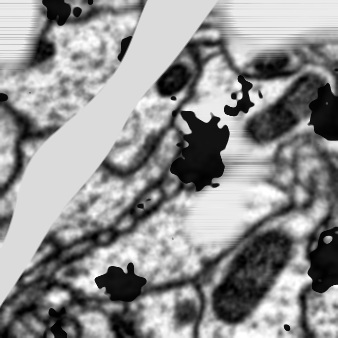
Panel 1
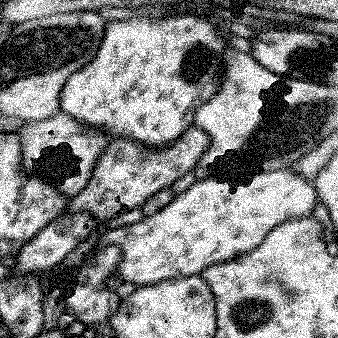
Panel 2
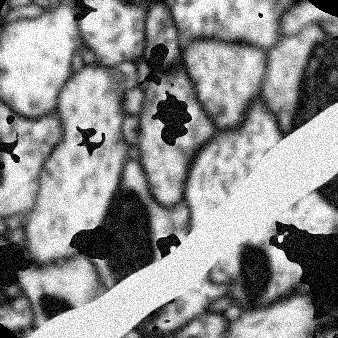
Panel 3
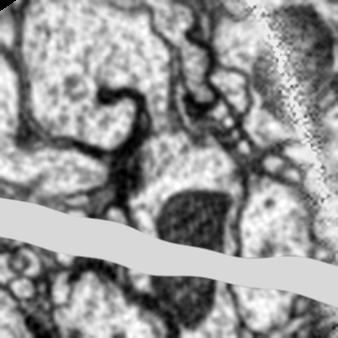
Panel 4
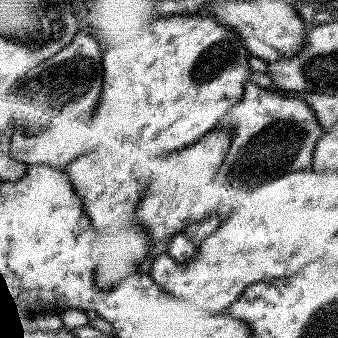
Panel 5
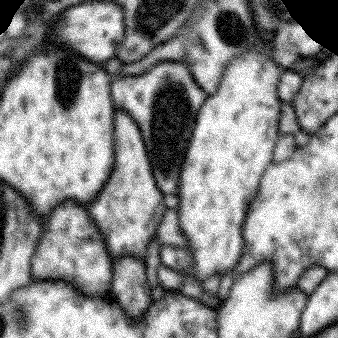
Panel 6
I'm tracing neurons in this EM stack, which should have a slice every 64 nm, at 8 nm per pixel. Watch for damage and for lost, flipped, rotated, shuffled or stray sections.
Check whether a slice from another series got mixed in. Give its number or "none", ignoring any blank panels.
4

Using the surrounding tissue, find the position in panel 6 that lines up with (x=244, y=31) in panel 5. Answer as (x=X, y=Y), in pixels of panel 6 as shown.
(x=65, y=54)

